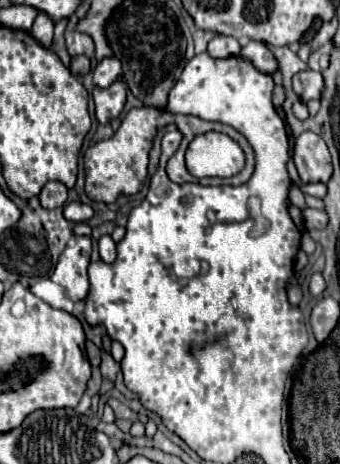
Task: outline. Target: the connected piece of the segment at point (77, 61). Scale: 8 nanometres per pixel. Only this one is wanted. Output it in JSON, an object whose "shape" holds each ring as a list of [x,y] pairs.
{"shape":[[[73,56],[69,68],[71,68],[71,72],[75,76],[83,76],[83,74],[87,74],[91,70],[91,60],[87,56]]]}

